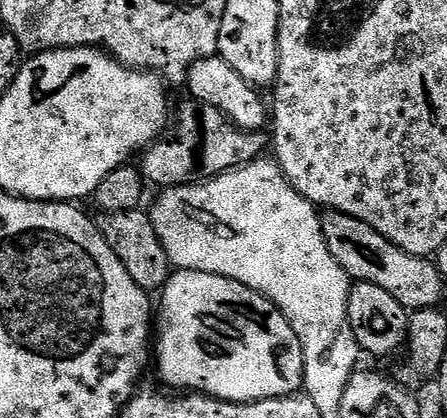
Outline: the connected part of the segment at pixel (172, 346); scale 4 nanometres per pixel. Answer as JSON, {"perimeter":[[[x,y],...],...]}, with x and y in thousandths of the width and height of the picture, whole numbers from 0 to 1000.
{"perimeter":[[[403,641],[398,646],[385,648],[380,658],[376,658],[374,677],[365,682],[360,696],[351,708],[351,813],[356,804],[356,890],[365,897],[365,909],[376,931],[383,933],[416,933],[427,943],[452,943],[456,947],[479,947],[483,957],[521,957],[528,962],[550,962],[557,957],[600,957],[602,952],[611,952],[613,947],[647,947],[671,935],[669,928],[680,926],[682,919],[682,900],[678,909],[678,823],[669,816],[669,804],[660,797],[660,785],[655,778],[642,768],[644,749],[635,744],[635,739],[626,737],[622,727],[615,725],[613,718],[604,718],[597,708],[591,708],[588,701],[579,699],[570,689],[559,689],[557,682],[546,679],[539,672],[530,672],[521,667],[517,660],[497,660],[494,653],[485,651],[445,651],[438,641]]]}

